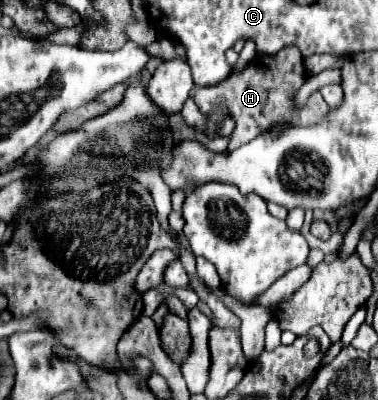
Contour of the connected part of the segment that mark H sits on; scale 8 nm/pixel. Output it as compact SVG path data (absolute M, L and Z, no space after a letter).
M285 47L277 55L255 55L241 73L227 77L221 83L221 89L219 89L219 83L213 87L195 87L191 95L197 107L201 109L201 113L213 111L219 101L229 107L231 117L237 121L237 127L231 135L231 143L227 147L227 151L233 151L239 145L255 139L257 137L255 131L263 133L277 123L291 123L291 125L301 125L301 127L319 123L321 115L325 115L325 111L331 111L329 105L321 99L321 95L311 95L305 107L297 111L293 109L293 95L305 83L305 79L307 79L307 73L305 73L301 53L295 47Z

